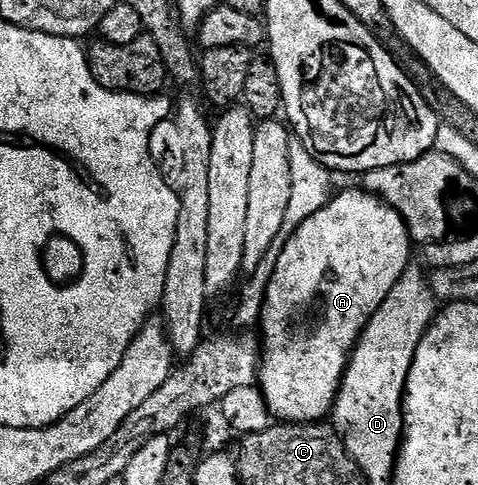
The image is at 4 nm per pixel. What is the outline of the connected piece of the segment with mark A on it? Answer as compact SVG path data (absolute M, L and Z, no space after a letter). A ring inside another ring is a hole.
M361 187L358 188L352 189L351 192L340 193L339 191L318 213L312 214L299 226L292 234L291 240L284 246L280 260L276 264L276 272L268 284L260 321L260 351L262 353L260 387L270 407L271 417L282 422L312 424L325 421L331 415L334 399L337 398L338 389L342 386L342 375L346 372L346 366L350 362L350 353L358 345L358 339L362 337L362 332L368 326L372 314L376 314L376 310L380 310L381 304L388 298L389 291L396 285L406 268L412 264L410 231L407 230L406 223L402 221L400 214L396 214L396 210L392 210L392 206L388 206L370 192Z

